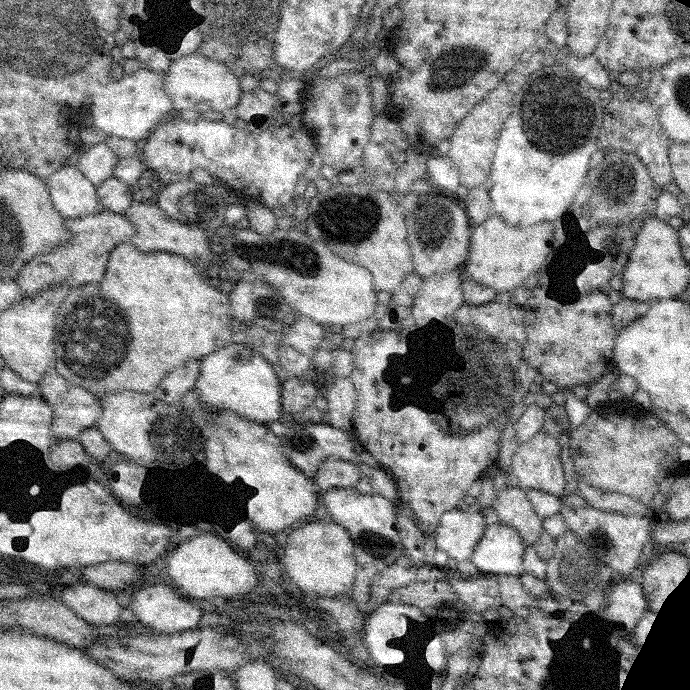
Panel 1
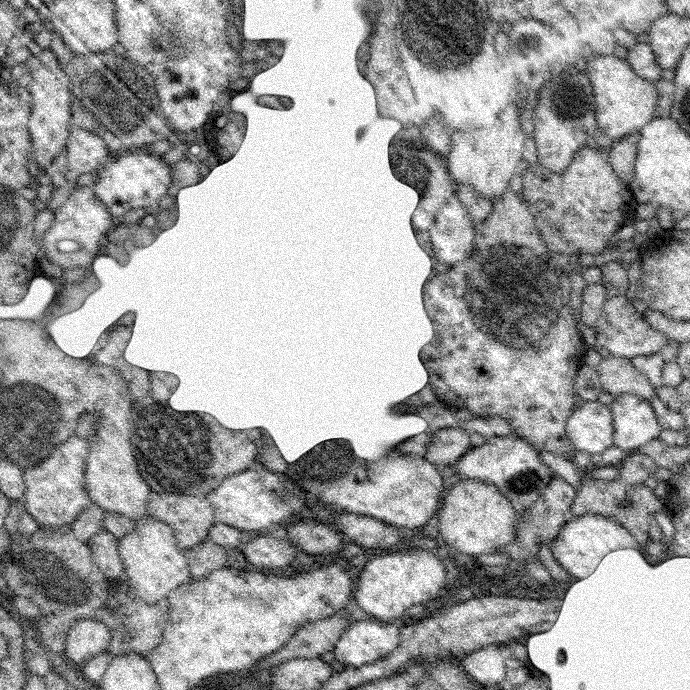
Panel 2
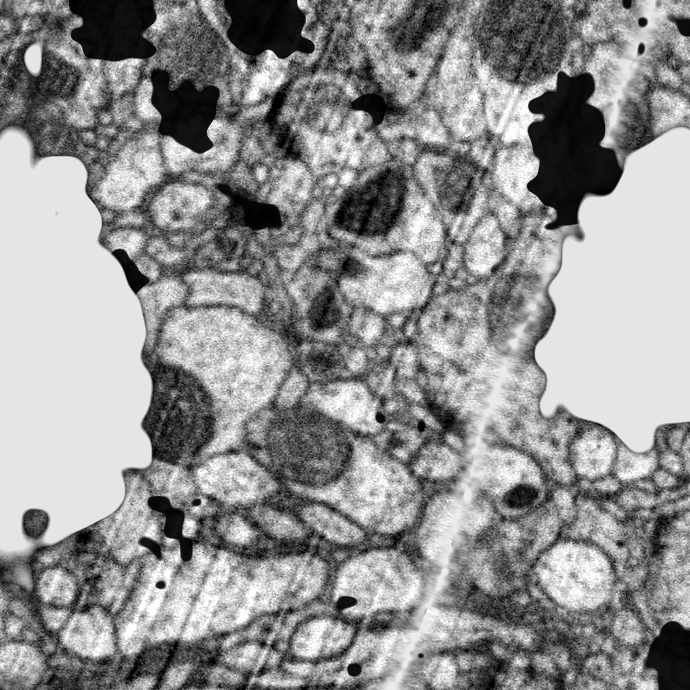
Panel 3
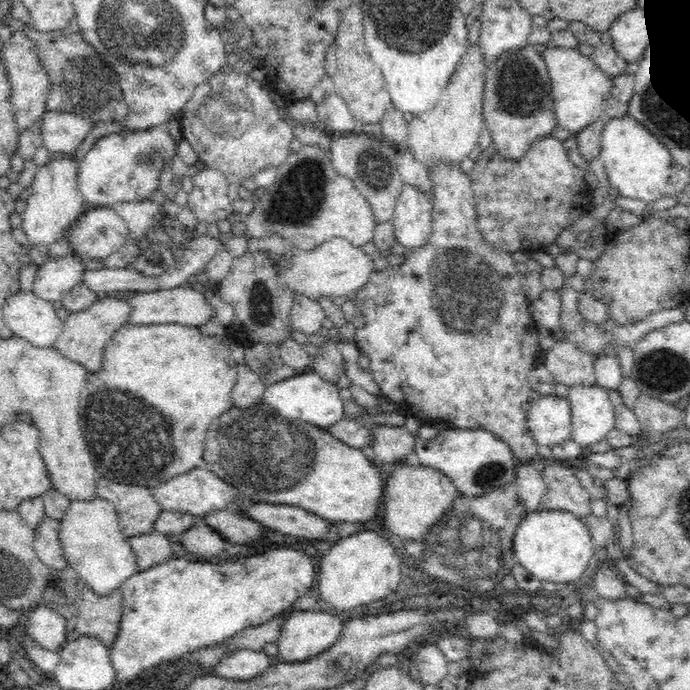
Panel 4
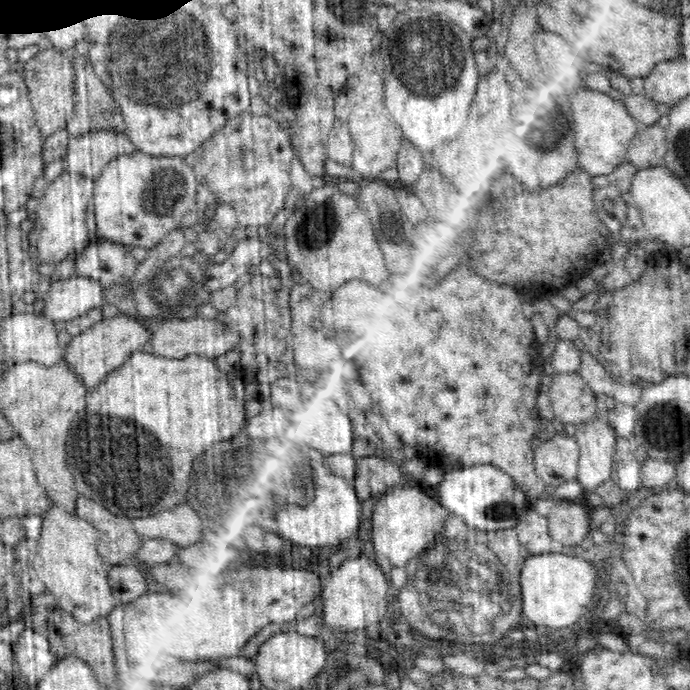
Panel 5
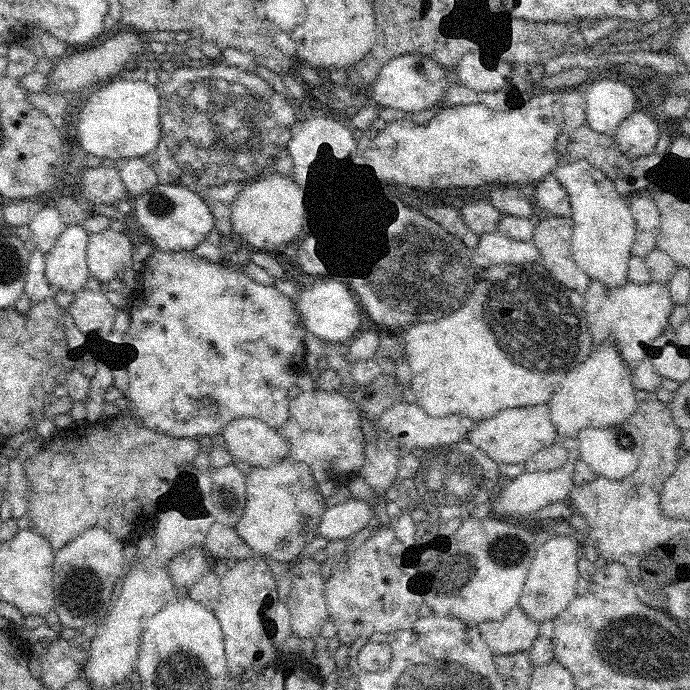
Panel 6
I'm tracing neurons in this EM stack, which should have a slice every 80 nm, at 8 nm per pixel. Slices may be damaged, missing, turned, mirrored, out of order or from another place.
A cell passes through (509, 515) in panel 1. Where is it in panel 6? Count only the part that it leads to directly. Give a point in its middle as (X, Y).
(92, 313)

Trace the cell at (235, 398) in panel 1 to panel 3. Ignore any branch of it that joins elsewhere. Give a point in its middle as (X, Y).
(350, 403)

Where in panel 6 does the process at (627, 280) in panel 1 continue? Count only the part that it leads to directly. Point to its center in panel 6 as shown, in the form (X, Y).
(21, 571)

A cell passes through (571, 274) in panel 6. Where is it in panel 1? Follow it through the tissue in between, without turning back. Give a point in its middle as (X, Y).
(75, 409)

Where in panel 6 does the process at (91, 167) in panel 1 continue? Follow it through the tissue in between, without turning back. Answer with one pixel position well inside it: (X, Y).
(526, 494)

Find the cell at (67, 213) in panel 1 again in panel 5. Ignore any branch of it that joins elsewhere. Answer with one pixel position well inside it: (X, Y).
(24, 337)

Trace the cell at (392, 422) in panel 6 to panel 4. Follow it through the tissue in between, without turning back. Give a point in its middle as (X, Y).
(182, 305)

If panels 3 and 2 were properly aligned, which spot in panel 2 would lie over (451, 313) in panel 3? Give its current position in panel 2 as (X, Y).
(433, 296)

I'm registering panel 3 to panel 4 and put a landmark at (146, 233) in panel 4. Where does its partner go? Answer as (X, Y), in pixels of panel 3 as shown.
(224, 211)

